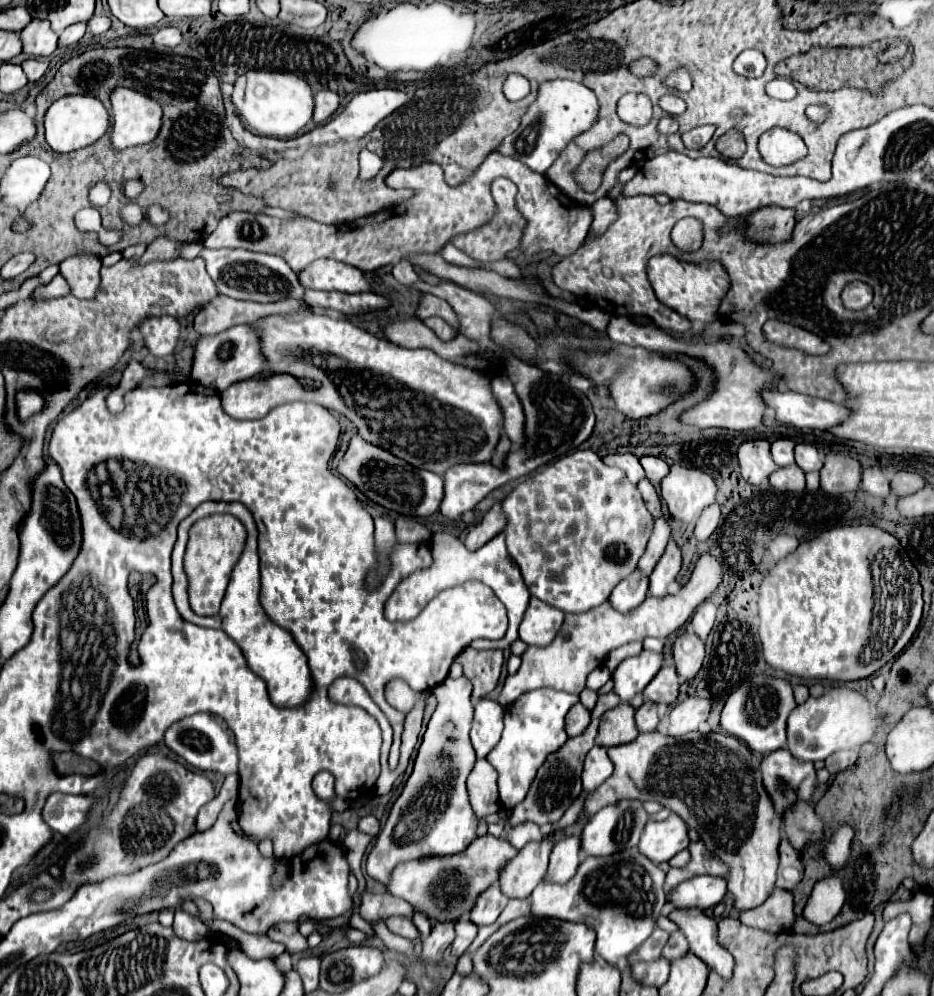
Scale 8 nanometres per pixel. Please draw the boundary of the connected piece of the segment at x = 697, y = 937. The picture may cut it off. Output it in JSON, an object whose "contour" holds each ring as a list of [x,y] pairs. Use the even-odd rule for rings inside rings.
{"contour":[[[674,909],[670,913],[670,921],[678,925],[678,929],[686,935],[690,943],[690,951],[698,955],[706,965],[710,965],[724,979],[732,977],[734,961],[732,955],[722,949],[716,941],[716,919],[708,911],[700,909]]]}

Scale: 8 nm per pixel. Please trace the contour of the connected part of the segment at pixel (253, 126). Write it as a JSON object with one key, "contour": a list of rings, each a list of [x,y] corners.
{"contour":[[[248,71],[240,75],[234,83],[232,103],[252,133],[278,139],[296,137],[314,113],[314,97],[310,85],[288,71]]]}

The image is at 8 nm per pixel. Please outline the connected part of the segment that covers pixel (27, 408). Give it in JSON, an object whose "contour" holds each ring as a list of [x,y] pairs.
{"contour":[[[24,389],[24,391],[16,393],[16,415],[22,421],[28,421],[28,417],[38,415],[44,407],[46,407],[46,399],[38,391]]]}

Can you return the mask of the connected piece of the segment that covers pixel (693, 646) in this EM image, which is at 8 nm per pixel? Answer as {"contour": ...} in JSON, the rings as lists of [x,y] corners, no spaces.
{"contour":[[[684,631],[674,643],[674,661],[680,681],[690,681],[702,667],[704,643],[690,631]]]}

